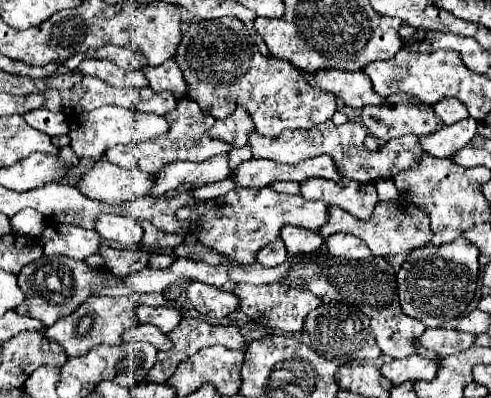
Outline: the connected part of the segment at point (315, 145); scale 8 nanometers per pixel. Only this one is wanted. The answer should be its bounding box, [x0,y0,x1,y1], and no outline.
[249,122,427,182]

